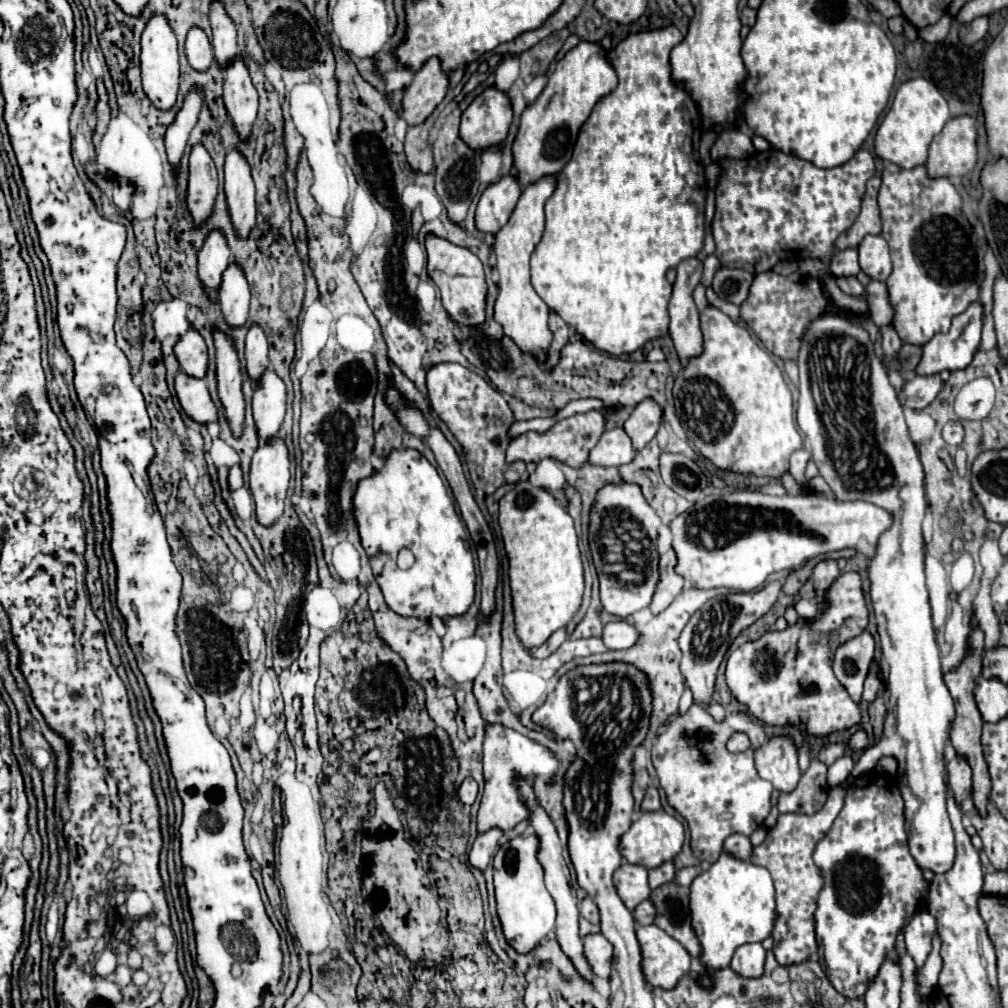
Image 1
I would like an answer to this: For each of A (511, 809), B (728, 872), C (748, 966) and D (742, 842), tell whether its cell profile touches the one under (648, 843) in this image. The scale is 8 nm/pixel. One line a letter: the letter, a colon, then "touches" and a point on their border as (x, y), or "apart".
A: apart
B: apart
C: apart
D: apart

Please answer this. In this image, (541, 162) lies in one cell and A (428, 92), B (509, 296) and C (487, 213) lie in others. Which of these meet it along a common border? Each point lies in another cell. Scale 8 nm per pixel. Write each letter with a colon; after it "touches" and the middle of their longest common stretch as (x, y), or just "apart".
A: apart
B: touches (539, 179)
C: touches (518, 181)

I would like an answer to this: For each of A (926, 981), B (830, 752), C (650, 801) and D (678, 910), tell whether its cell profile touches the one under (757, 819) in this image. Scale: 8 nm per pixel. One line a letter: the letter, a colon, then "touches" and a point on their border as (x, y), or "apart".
A: apart
B: apart
C: touches (659, 789)
D: apart

